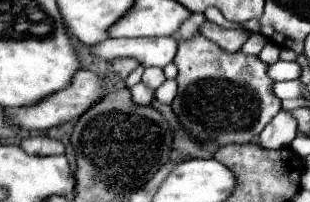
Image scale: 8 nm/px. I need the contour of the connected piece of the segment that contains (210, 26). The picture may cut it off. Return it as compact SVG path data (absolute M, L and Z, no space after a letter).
M206 21L200 29L200 33L204 37L208 37L210 41L214 41L216 45L220 45L224 51L240 51L240 47L244 45L244 41L248 39L248 31L244 29L222 29L210 21Z

